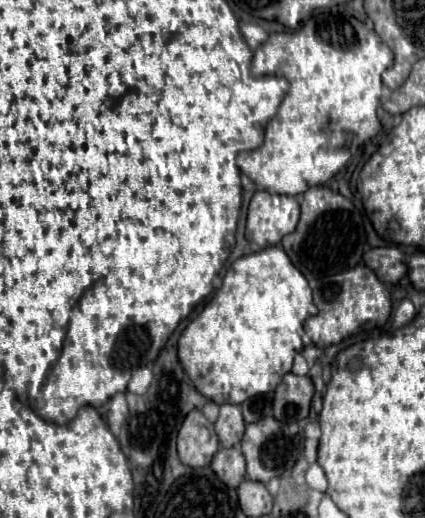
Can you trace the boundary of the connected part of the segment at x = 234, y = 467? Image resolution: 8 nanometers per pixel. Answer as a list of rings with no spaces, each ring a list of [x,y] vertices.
[[[221,448],[213,456],[211,468],[229,488],[237,488],[245,480],[245,460],[239,448]]]

